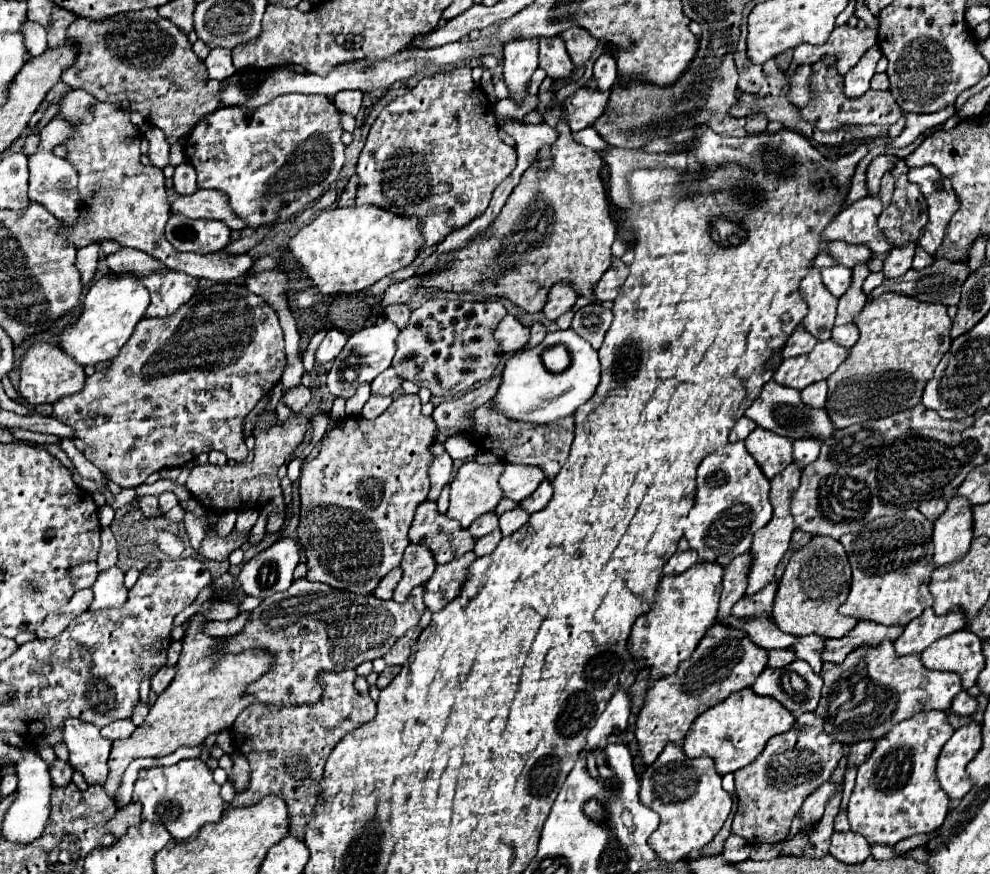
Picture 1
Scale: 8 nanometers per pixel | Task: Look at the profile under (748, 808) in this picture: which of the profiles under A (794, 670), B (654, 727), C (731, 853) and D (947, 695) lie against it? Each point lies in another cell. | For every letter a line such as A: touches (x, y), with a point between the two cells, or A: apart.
A: touches (803, 713)
B: apart
C: touches (742, 837)
D: touches (825, 731)

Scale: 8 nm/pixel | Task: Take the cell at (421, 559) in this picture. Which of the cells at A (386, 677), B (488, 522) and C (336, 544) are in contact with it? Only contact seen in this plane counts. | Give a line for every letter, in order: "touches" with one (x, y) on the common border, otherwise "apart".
A: apart
B: apart
C: touches (403, 554)

